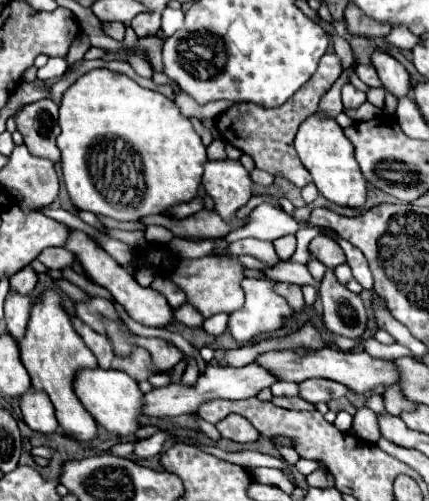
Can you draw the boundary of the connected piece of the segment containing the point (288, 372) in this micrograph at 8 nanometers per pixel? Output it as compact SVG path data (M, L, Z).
M321 348L321 350L283 350L283 352L263 352L255 358L257 364L265 366L265 370L273 370L279 380L291 380L291 382L303 382L307 378L327 378L341 382L349 386L351 390L359 394L367 392L377 392L379 388L385 388L393 382L397 382L397 370L393 368L391 362L387 360L377 360L371 358L367 352L343 352L343 350L333 350L333 348Z

